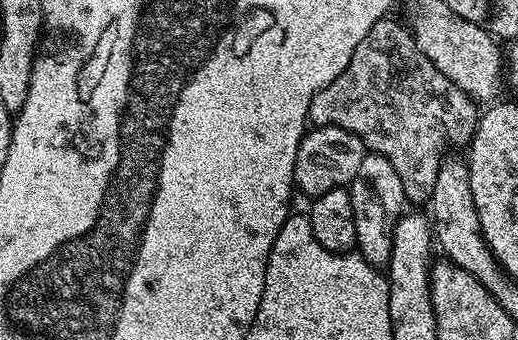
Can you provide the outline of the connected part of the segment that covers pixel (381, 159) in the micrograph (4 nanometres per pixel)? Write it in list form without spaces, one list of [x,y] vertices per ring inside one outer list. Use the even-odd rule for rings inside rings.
[[[363,153],[360,169],[356,171],[348,189],[352,196],[352,212],[356,216],[357,253],[376,267],[389,267],[394,225],[403,213],[402,205],[407,205],[408,202],[404,184],[400,176],[396,176],[396,168],[392,168],[392,164],[384,156]]]

